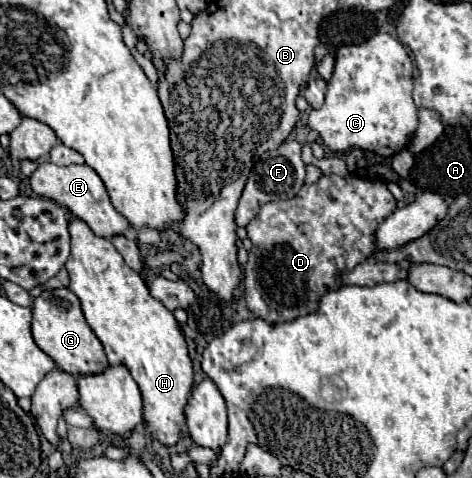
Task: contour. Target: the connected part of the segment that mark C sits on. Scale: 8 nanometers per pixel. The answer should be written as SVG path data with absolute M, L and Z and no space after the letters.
M376 34L358 46L354 44L342 46L336 52L336 66L328 82L326 102L320 110L310 112L308 126L320 132L320 138L332 152L346 152L350 148L360 148L376 152L380 156L394 156L410 144L418 126L418 108L412 102L412 84L414 84L412 80L414 80L412 60L402 42L390 34Z

